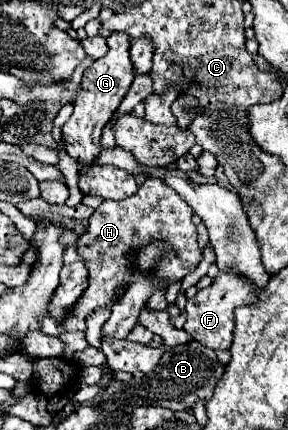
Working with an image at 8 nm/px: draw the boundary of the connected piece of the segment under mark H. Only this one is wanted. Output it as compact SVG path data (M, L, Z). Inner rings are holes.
M145 178L139 190L125 200L101 202L101 206L89 218L87 232L81 236L81 256L85 256L85 266L89 270L89 286L85 296L81 296L81 300L77 300L73 306L73 312L59 324L61 332L85 332L87 316L91 316L97 308L119 300L117 292L119 288L131 284L129 270L137 268L135 258L145 244L167 242L171 246L169 252L161 254L153 268L153 276L157 276L157 280L173 284L193 272L201 262L201 248L197 246L197 234L191 216L193 210L189 204L177 192L173 192L173 188L153 178Z

